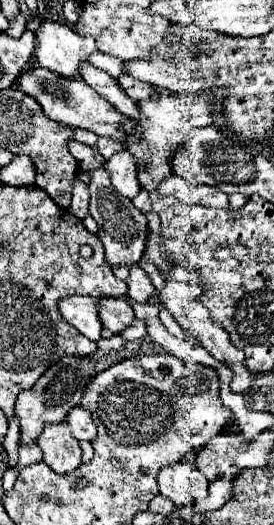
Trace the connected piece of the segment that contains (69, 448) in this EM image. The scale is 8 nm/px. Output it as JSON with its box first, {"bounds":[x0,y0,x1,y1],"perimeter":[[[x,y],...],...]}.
{"bounds":[37,423,81,475],"perimeter":[[[67,423],[45,427],[37,445],[43,451],[43,461],[59,475],[73,473],[81,465],[81,447],[73,439]]]}

